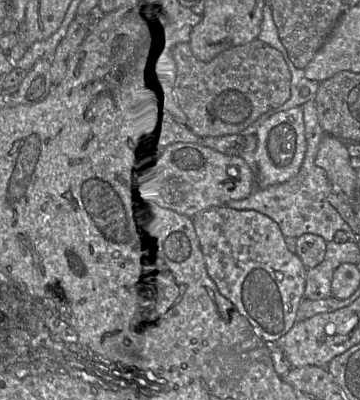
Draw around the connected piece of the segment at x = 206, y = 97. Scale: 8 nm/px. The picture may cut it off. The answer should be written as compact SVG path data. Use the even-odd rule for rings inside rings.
M258 39L227 49L209 62L196 58L188 43L178 45L174 53L173 93L187 127L200 138L241 134L262 114L283 105L290 98L291 74L282 54Z

